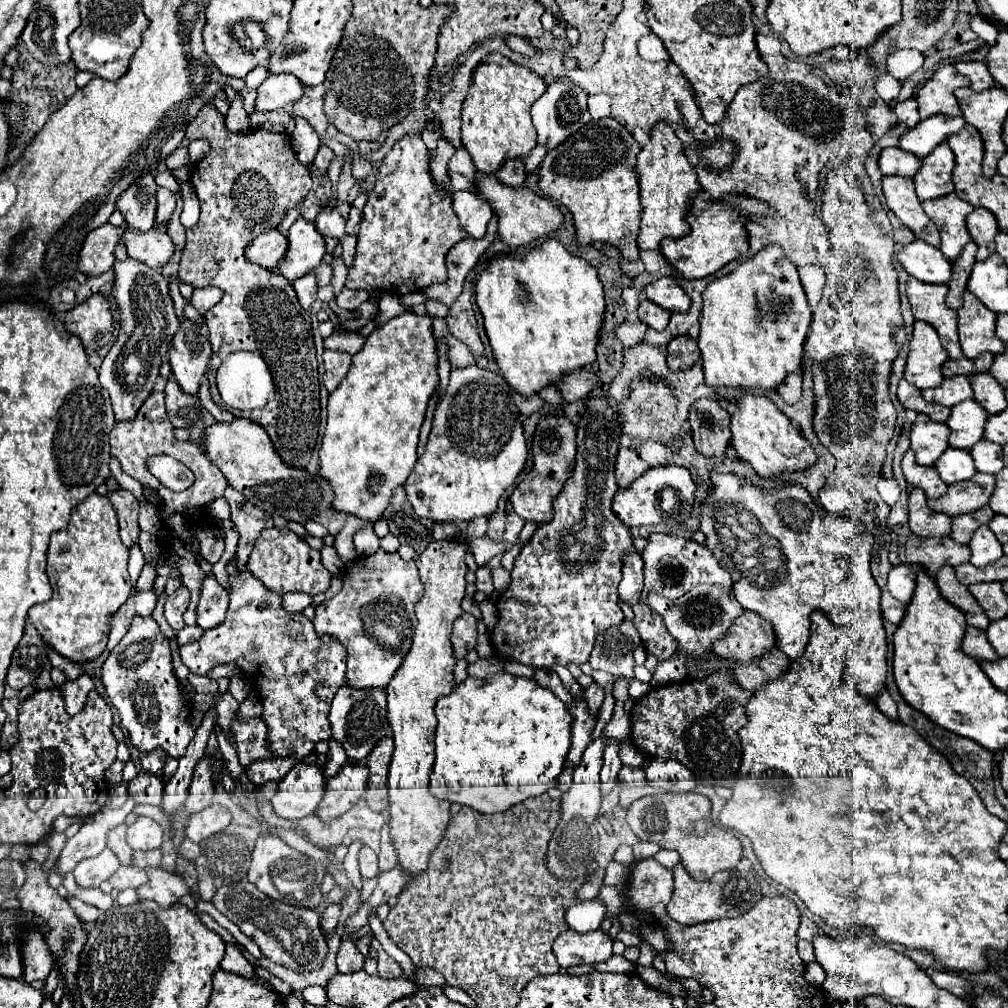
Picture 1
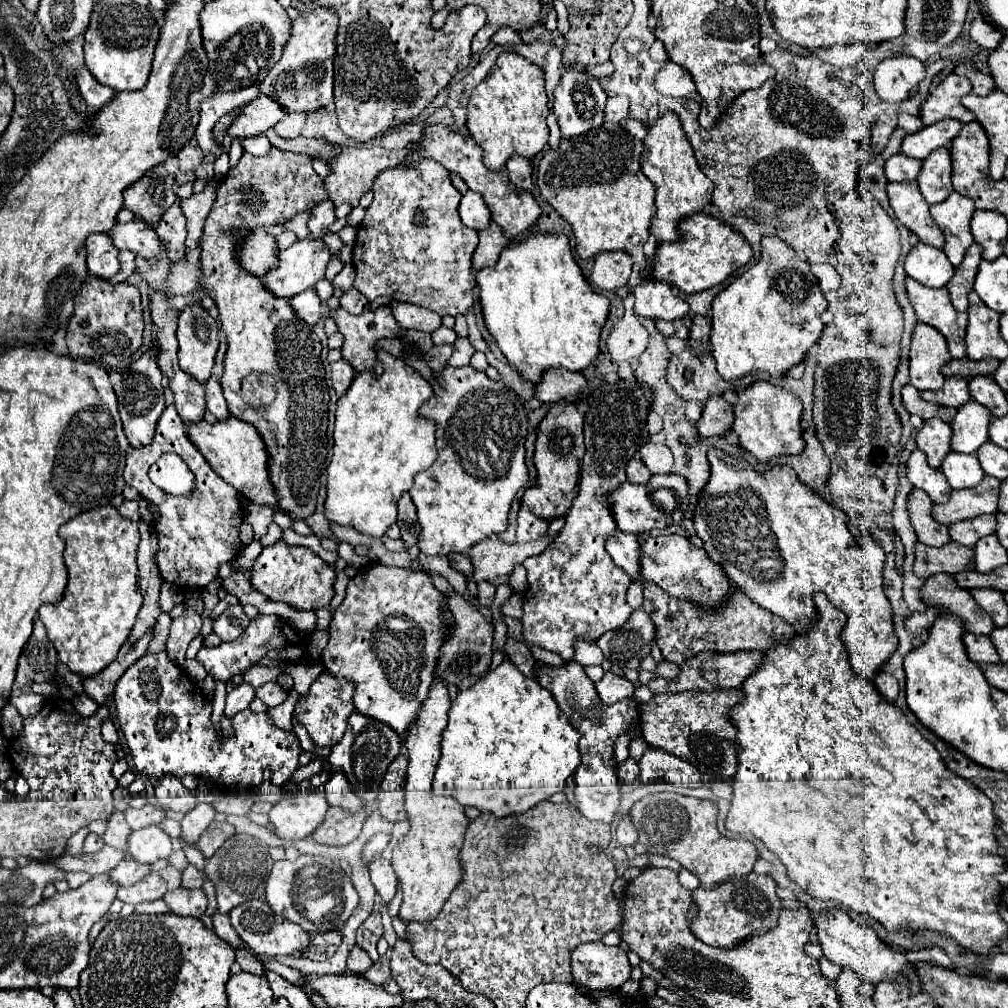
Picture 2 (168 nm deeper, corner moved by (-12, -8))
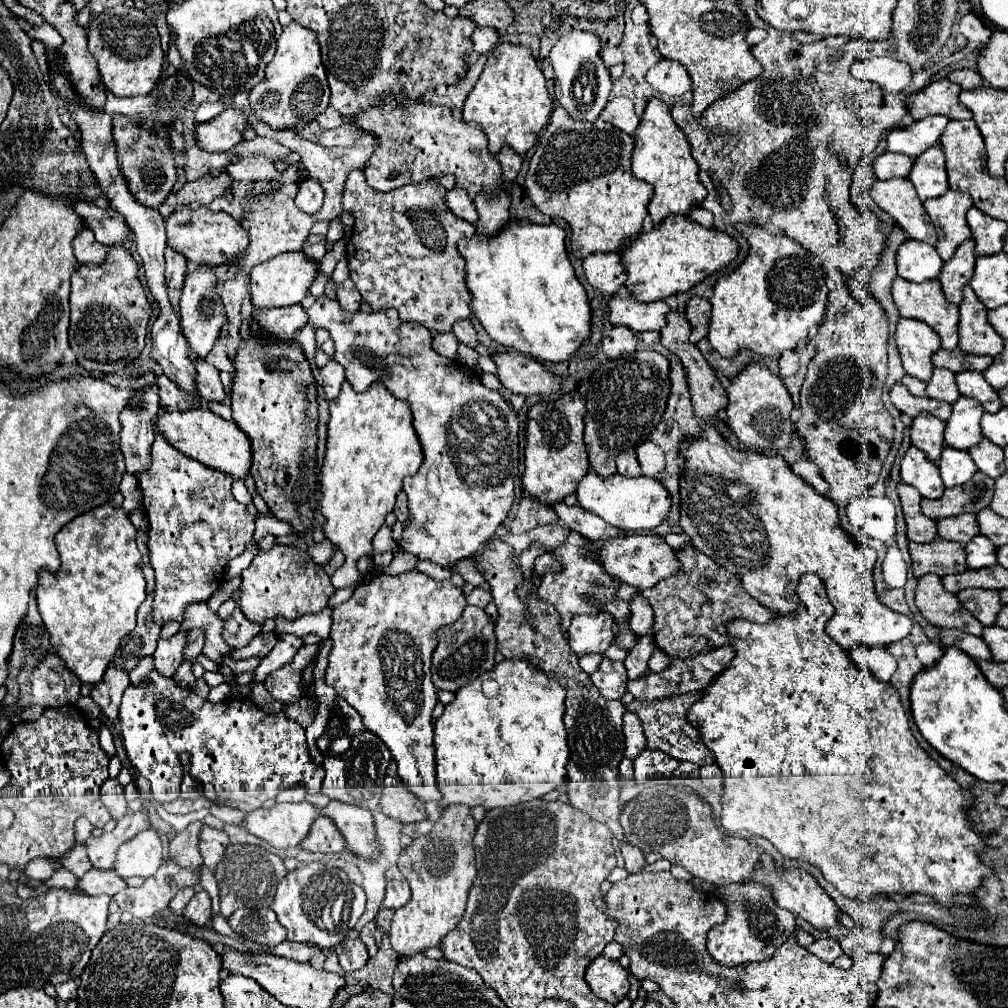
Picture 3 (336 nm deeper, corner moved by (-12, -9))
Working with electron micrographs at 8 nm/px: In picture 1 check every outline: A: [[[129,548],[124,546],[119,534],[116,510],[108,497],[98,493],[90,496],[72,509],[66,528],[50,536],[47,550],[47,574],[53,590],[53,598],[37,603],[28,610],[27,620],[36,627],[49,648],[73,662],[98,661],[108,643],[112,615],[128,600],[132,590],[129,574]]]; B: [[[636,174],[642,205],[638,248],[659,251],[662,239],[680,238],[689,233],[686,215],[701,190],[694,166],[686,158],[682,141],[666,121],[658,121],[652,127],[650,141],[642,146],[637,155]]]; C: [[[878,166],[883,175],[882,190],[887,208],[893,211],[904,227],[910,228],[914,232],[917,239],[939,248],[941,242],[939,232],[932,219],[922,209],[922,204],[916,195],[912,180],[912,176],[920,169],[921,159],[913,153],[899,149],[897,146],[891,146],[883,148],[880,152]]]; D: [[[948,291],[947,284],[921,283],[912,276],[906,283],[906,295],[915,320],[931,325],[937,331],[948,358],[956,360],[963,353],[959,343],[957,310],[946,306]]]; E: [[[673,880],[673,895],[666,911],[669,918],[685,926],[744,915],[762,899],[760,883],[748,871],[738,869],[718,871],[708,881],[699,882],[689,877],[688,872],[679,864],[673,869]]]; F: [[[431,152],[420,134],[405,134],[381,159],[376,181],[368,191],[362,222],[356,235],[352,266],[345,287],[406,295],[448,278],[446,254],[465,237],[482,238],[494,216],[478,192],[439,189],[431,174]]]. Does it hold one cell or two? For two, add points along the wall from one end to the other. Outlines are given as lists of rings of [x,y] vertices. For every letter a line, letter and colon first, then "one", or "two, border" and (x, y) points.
A: one
B: one
C: two, border (883, 176), (901, 175), (911, 178)
D: one
E: one
F: two, border (450, 192), (451, 209), (459, 224), (469, 235)

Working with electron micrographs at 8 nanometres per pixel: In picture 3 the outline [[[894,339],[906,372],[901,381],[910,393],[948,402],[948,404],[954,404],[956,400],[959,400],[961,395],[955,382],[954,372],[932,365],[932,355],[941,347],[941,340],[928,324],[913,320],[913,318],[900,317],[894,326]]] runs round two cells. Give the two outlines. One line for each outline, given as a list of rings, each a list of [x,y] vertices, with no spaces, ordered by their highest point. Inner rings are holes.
[[[900,317],[894,326],[894,339],[906,374],[927,381],[932,377],[932,355],[941,347],[932,328],[913,318]]]
[[[933,367],[932,377],[927,381],[916,379],[915,376],[908,374],[902,377],[901,381],[904,387],[915,396],[928,397],[948,404],[954,404],[961,396],[954,372],[946,368]]]

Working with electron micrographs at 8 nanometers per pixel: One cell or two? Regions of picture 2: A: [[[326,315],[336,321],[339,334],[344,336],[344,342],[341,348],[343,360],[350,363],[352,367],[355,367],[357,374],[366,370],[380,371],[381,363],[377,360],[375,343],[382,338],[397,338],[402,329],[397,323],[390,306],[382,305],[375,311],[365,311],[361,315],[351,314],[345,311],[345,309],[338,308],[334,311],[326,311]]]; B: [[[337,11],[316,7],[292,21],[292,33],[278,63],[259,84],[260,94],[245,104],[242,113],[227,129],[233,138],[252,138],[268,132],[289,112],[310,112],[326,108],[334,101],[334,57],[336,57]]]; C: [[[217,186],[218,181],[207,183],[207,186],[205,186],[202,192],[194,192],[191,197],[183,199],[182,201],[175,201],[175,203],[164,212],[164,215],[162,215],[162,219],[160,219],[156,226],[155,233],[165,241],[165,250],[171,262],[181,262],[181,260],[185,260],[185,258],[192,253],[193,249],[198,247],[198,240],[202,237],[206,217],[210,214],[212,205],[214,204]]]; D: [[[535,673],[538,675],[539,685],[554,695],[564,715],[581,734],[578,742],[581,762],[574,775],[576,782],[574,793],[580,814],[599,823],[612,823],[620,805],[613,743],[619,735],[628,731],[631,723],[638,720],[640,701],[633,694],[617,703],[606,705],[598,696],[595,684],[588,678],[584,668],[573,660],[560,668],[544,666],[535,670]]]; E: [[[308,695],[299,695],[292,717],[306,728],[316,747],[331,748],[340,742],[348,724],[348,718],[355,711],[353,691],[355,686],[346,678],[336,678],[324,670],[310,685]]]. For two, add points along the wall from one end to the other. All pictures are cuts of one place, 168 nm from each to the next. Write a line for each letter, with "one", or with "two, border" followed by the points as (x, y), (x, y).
A: one
B: two, border (260, 94), (267, 94), (272, 97), (288, 112)
C: two, border (179, 201), (179, 207), (186, 220), (185, 257)
D: one
E: one

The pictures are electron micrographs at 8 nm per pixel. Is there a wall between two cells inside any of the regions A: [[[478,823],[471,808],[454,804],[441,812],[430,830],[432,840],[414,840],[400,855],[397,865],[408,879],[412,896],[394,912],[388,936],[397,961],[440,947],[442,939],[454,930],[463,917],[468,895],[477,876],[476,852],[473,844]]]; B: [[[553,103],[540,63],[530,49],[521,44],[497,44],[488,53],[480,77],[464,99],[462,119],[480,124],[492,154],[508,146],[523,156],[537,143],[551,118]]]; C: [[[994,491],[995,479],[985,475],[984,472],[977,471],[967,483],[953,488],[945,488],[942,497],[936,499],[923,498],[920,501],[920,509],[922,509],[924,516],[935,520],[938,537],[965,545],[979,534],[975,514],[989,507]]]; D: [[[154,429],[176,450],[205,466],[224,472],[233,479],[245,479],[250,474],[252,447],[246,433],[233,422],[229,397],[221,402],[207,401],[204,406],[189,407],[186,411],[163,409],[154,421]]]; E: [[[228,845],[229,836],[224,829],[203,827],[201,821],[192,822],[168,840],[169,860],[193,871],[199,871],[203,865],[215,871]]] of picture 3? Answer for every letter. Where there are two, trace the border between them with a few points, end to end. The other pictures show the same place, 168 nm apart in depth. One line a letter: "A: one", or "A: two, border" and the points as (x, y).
A: one
B: one
C: two, border (974, 514), (962, 512), (957, 515), (939, 517), (935, 521)
D: two, border (204, 405), (207, 409), (232, 421)
E: two, border (203, 827), (199, 832), (197, 843), (197, 849), (203, 864)

